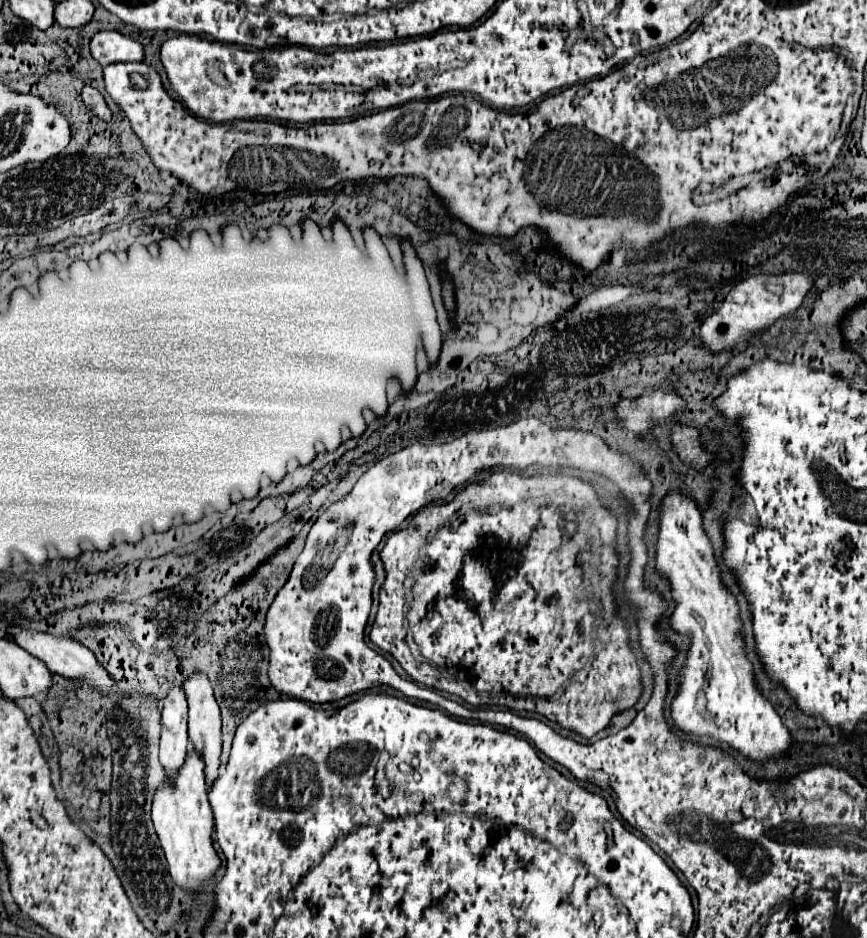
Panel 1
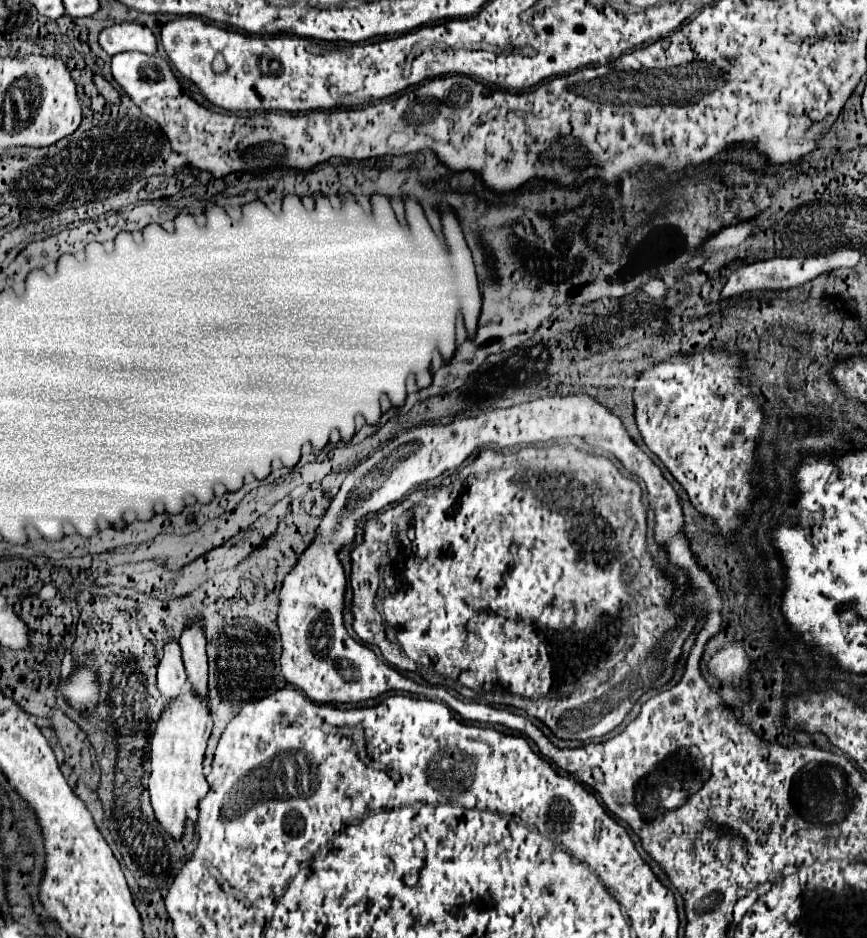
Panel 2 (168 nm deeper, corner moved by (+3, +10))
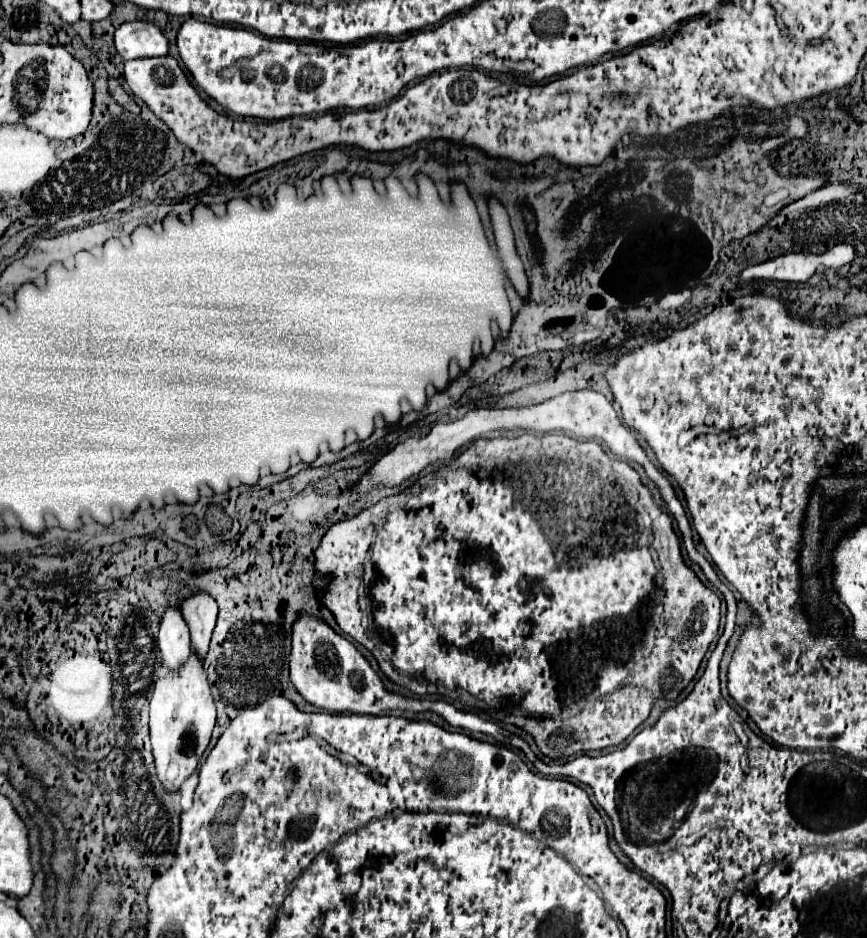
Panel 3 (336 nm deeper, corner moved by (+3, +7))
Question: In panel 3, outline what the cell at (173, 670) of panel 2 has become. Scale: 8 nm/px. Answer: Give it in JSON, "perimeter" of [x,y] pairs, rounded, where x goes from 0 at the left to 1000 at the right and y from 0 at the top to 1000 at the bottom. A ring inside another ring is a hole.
{"perimeter":[[[191,649],[182,675],[182,692],[187,698],[187,709],[196,717],[205,717],[219,698],[219,677],[210,660],[208,649]]]}

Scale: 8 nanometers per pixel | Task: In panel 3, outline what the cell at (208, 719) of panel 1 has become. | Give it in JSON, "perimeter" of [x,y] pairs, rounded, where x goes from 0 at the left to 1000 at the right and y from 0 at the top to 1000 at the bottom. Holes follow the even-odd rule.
{"perimeter":[[[226,632],[210,643],[210,658],[219,671],[221,692],[224,698],[228,698],[231,703],[235,703],[240,696],[240,686],[249,666],[249,654],[251,647],[238,632]]]}

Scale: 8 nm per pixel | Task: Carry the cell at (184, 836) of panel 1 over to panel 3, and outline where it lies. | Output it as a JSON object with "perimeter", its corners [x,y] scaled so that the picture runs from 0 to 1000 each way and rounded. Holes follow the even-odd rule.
{"perimeter":[[[224,698],[217,700],[215,711],[205,720],[185,722],[178,728],[173,745],[173,786],[175,805],[182,830],[194,845],[208,843],[210,835],[226,822],[235,805],[249,771],[249,754],[245,747],[242,730],[233,705]]]}

